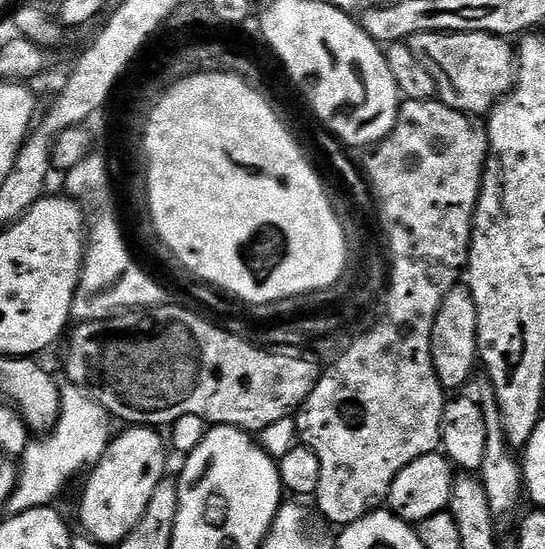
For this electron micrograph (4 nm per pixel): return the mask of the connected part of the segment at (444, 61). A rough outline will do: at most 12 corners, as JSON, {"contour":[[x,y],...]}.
{"contour":[[418,34],[438,97],[487,116],[515,84],[498,34]]}

